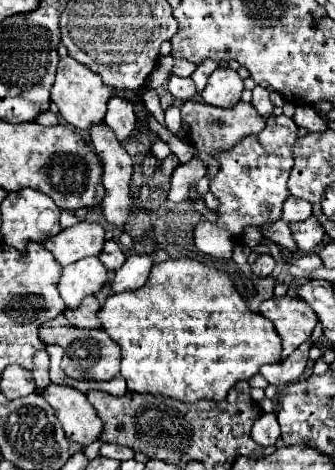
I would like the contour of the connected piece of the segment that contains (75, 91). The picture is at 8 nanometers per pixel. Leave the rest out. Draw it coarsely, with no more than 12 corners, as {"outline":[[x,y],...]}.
{"outline":[[72,57],[58,63],[52,101],[76,129],[106,115],[112,87]]}

